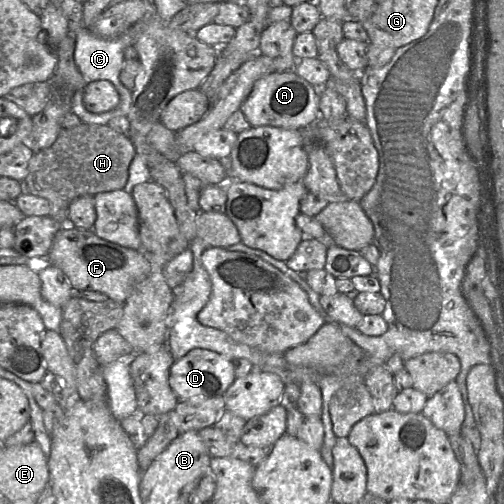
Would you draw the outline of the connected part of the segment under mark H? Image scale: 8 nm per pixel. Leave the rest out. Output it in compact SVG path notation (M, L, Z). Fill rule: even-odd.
M82 122L76 127L63 127L50 147L35 151L29 161L23 186L32 195L48 200L51 207L49 216L67 226L69 205L77 197L125 188L135 154L130 139L109 125Z

